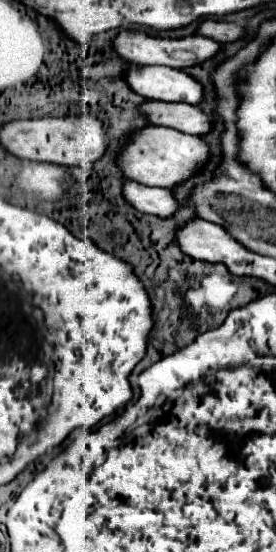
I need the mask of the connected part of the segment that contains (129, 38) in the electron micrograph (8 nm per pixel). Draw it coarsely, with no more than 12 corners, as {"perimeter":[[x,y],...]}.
{"perimeter":[[121,31],[115,51],[135,65],[189,69],[223,45],[203,37]]}

